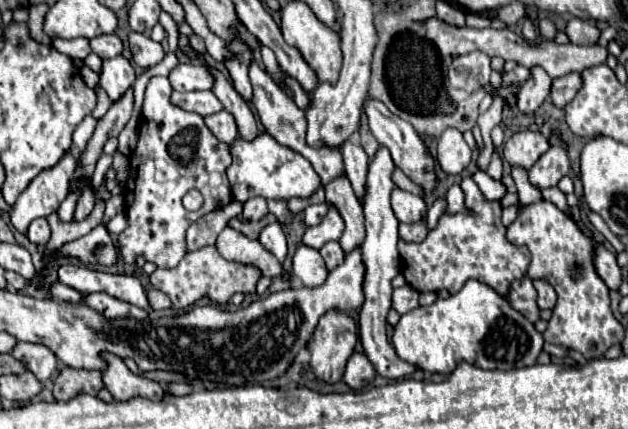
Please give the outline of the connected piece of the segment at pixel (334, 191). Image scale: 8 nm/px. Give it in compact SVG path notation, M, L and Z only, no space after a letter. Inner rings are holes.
M342 174L340 178L334 178L332 182L328 182L324 186L326 192L326 202L336 206L338 212L344 218L346 230L340 238L340 246L344 252L350 252L354 248L358 248L364 240L364 214L362 214L362 206L352 190L352 184L348 182L348 176Z

